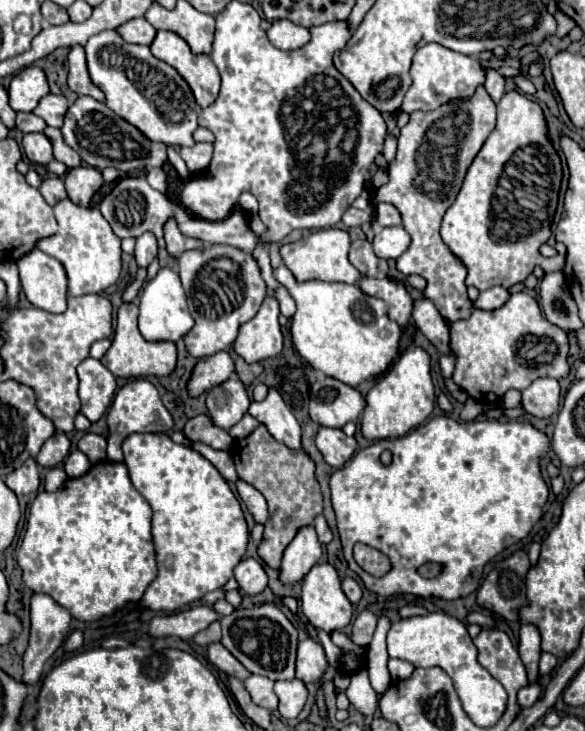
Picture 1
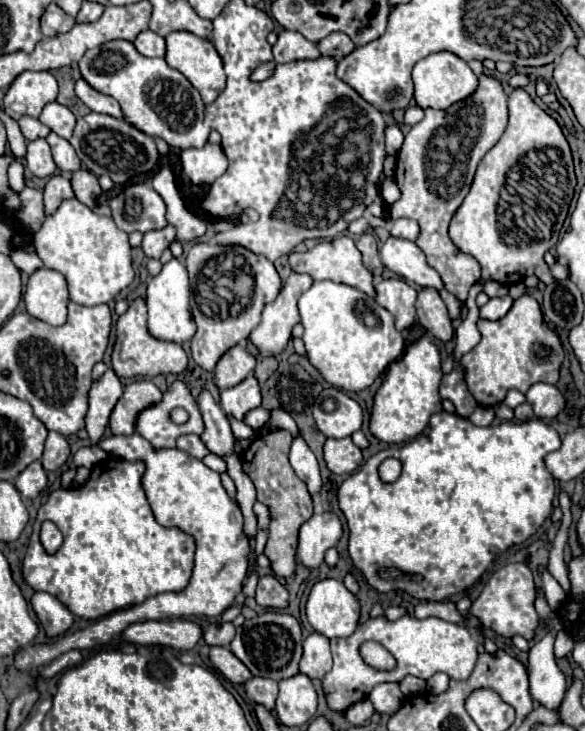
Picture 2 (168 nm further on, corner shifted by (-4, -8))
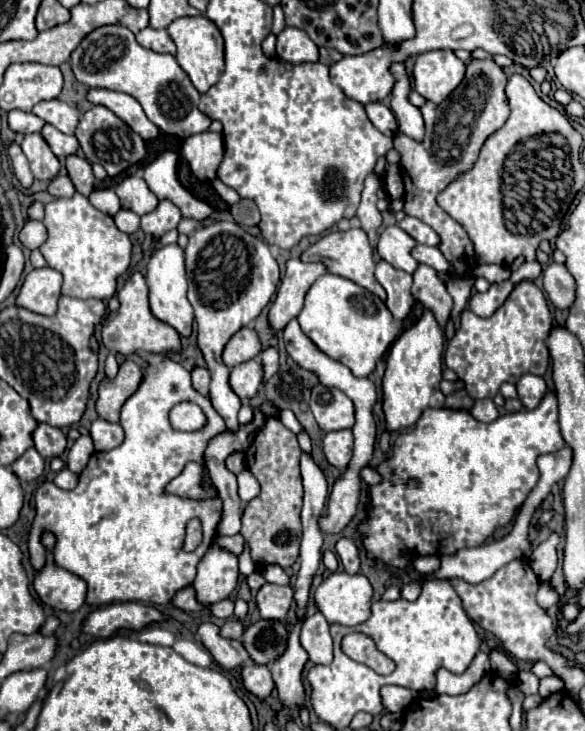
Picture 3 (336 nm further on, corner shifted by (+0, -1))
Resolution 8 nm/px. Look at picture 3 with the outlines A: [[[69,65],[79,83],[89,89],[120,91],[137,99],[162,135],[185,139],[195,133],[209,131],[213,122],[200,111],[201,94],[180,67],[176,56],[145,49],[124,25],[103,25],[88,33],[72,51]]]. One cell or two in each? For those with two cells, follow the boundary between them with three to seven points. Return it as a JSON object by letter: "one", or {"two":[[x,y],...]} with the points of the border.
{"A":"one"}

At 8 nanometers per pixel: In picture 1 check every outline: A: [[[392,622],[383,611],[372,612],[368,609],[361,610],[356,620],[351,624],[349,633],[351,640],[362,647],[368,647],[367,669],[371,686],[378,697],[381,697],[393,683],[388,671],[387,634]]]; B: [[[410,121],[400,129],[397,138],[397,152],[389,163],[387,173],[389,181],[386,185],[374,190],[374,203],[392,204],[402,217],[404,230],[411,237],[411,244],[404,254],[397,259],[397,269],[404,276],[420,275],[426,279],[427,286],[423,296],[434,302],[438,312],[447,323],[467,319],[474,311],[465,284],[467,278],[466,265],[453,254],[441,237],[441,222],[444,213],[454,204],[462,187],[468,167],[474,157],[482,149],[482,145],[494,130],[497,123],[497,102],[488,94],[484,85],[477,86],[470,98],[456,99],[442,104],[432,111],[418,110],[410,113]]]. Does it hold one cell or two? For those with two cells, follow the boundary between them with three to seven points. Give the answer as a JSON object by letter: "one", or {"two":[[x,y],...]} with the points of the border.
{"A":{"two":[[378,612],[376,615],[376,626],[368,646]]},"B":"one"}

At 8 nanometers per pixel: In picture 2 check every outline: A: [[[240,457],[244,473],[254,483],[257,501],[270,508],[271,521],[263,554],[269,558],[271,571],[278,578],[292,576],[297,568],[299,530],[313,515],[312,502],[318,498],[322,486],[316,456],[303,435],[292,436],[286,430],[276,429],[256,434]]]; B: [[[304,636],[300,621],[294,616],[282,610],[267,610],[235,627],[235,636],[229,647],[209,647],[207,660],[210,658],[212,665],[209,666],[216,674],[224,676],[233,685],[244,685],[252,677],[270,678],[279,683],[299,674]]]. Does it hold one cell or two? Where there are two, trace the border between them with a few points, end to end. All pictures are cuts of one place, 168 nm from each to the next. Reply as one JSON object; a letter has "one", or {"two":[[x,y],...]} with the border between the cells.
{"A":{"two":[[293,436],[288,446],[289,464],[315,498]]},"B":{"two":[[229,647],[231,653],[252,676]]}}

